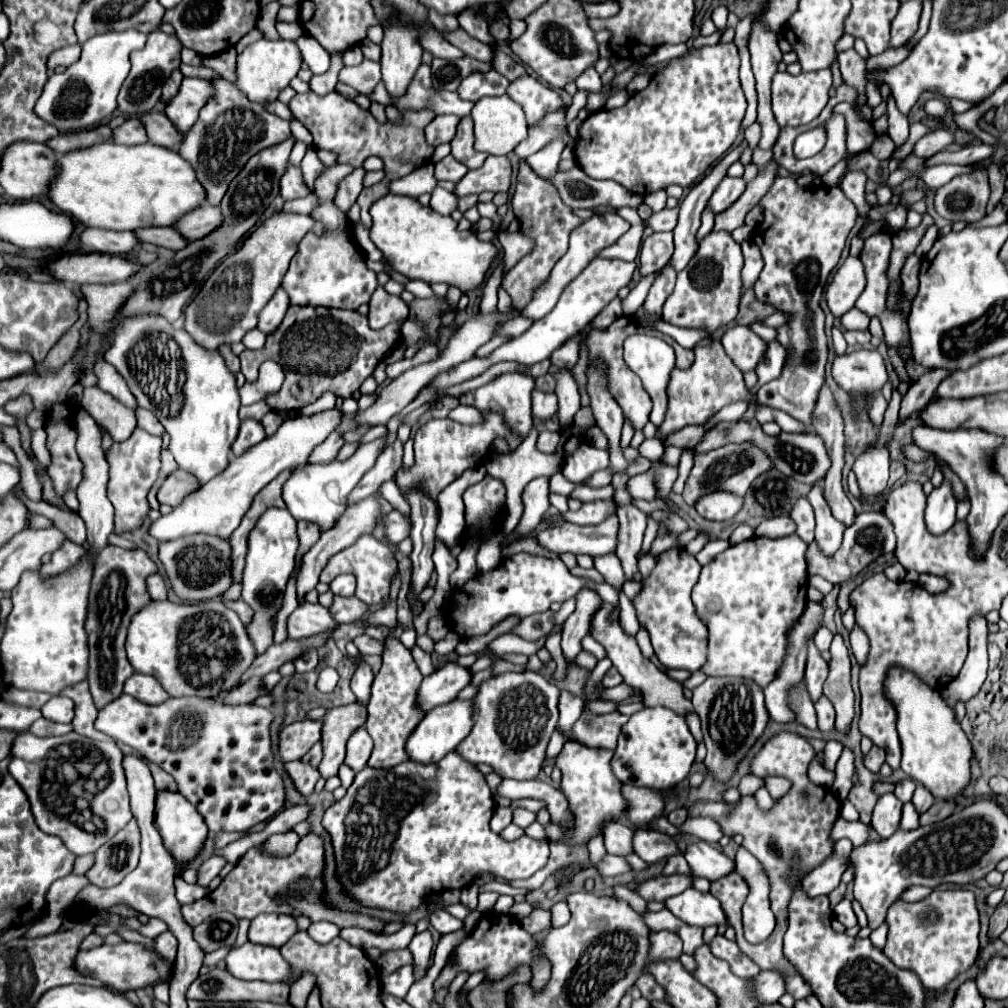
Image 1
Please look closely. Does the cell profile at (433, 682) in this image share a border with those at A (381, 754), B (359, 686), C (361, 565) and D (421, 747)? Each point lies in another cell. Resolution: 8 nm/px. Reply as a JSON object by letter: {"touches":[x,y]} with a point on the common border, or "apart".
{"A":{"touches":[418,699]},"B":"apart","C":"apart","D":{"touches":[441,703]}}

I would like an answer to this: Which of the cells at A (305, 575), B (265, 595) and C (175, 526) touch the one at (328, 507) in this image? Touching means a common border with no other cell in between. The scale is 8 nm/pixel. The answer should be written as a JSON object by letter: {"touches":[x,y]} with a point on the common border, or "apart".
{"A":{"touches":[337,520]},"B":{"touches":[290,513]},"C":{"touches":[300,465]}}

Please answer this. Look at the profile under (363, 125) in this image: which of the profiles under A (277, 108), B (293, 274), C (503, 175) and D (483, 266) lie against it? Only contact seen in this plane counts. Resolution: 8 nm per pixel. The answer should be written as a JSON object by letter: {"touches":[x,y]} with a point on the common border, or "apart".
{"A":{"touches":[291,111]},"B":{"touches":[346,163]},"C":"apart","D":{"touches":[371,206]}}

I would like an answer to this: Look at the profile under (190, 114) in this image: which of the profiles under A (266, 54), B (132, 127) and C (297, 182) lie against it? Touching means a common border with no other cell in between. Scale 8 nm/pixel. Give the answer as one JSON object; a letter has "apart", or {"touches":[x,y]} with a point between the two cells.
{"A":"apart","B":"apart","C":"apart"}

